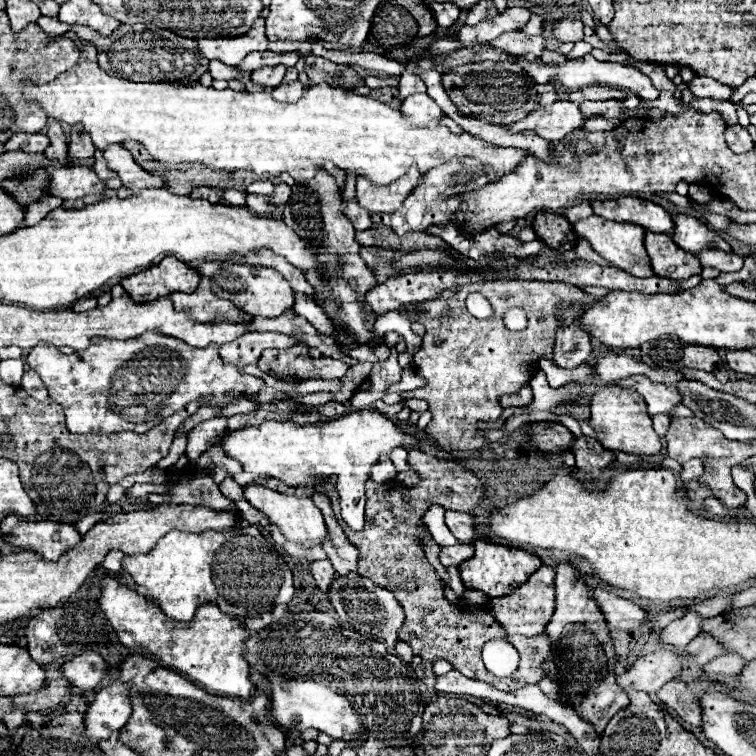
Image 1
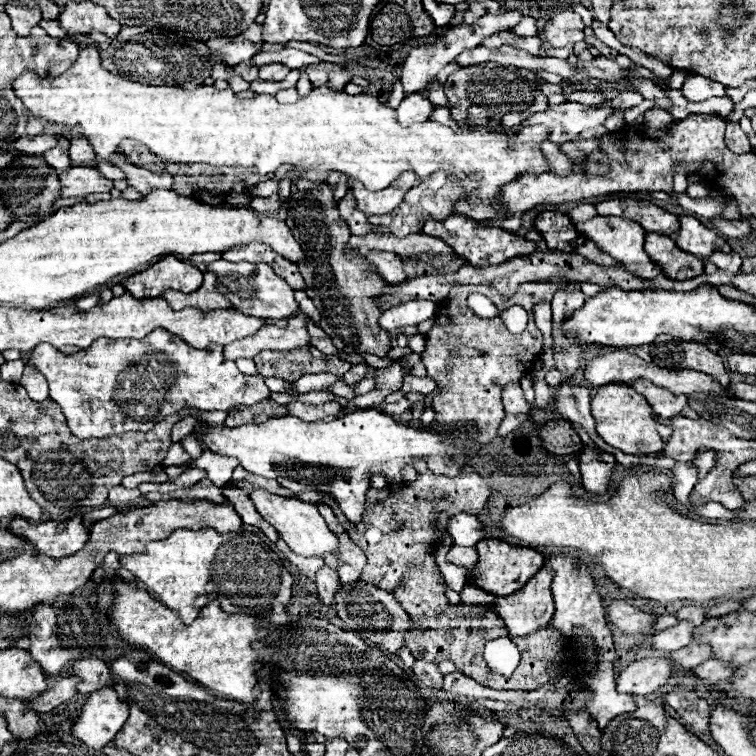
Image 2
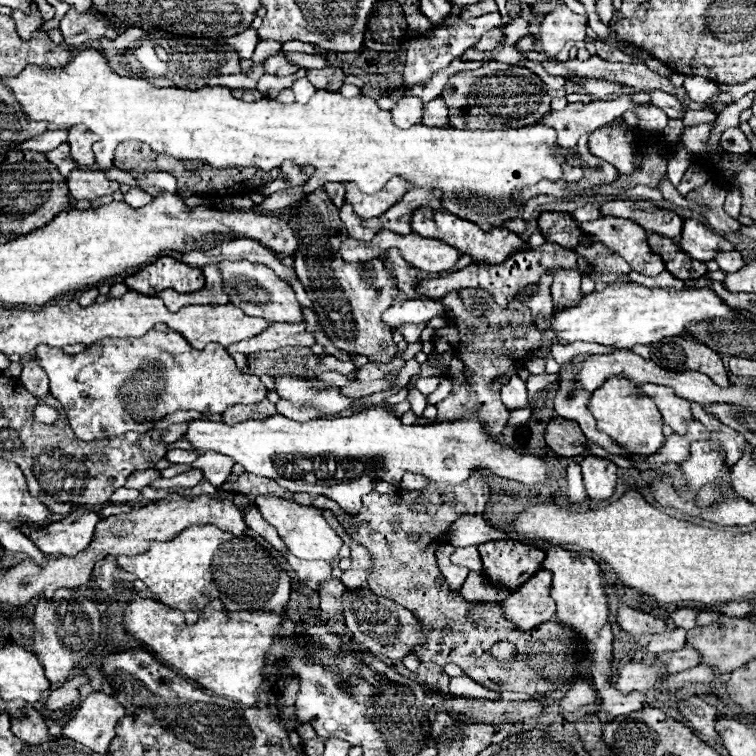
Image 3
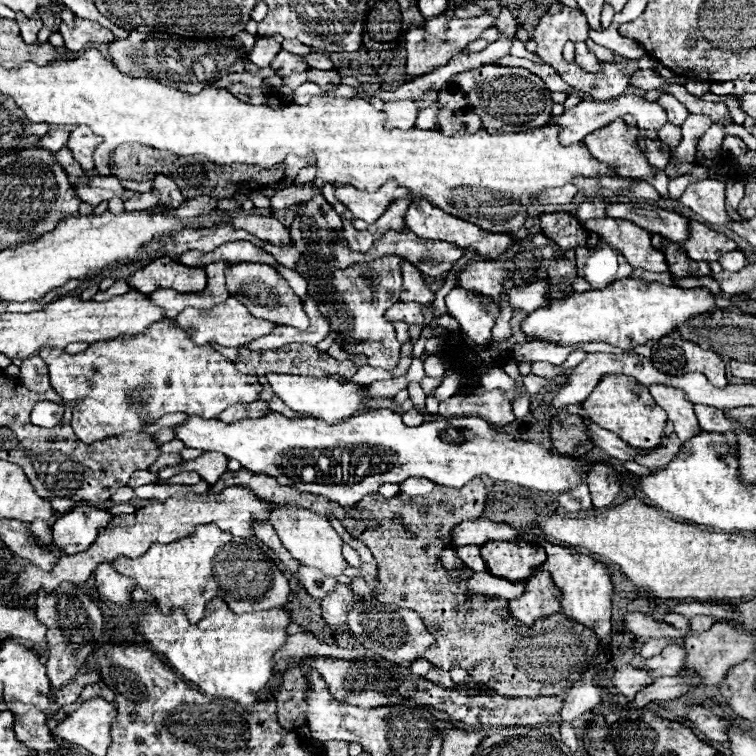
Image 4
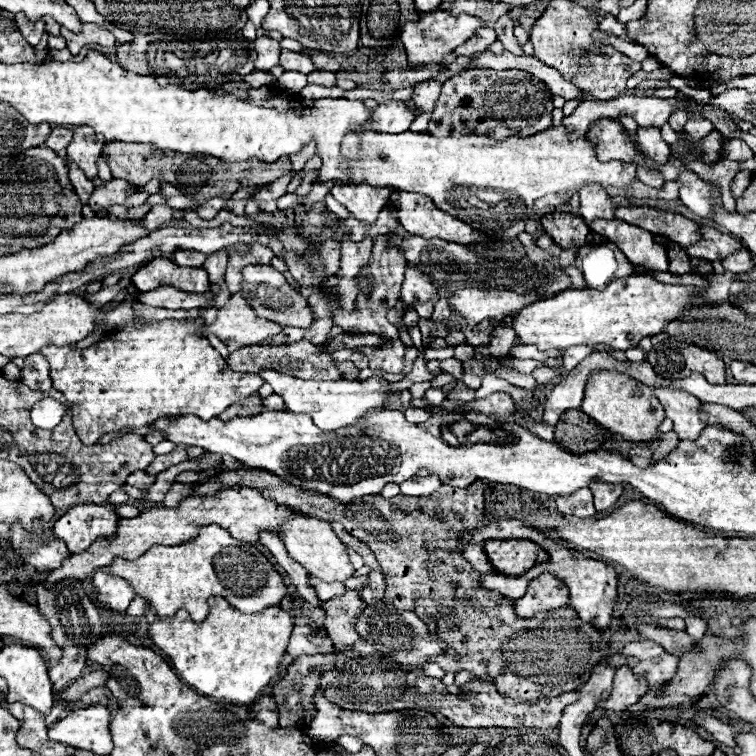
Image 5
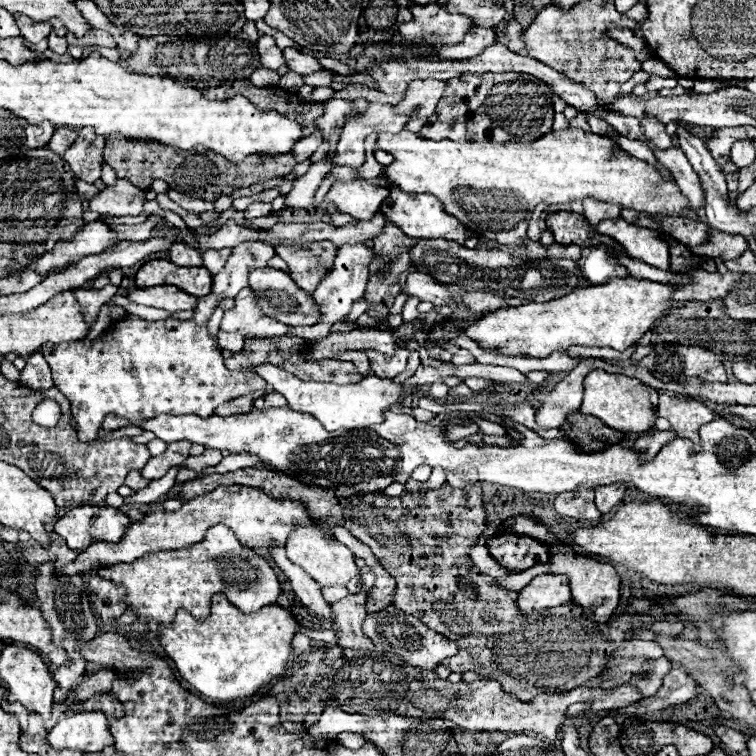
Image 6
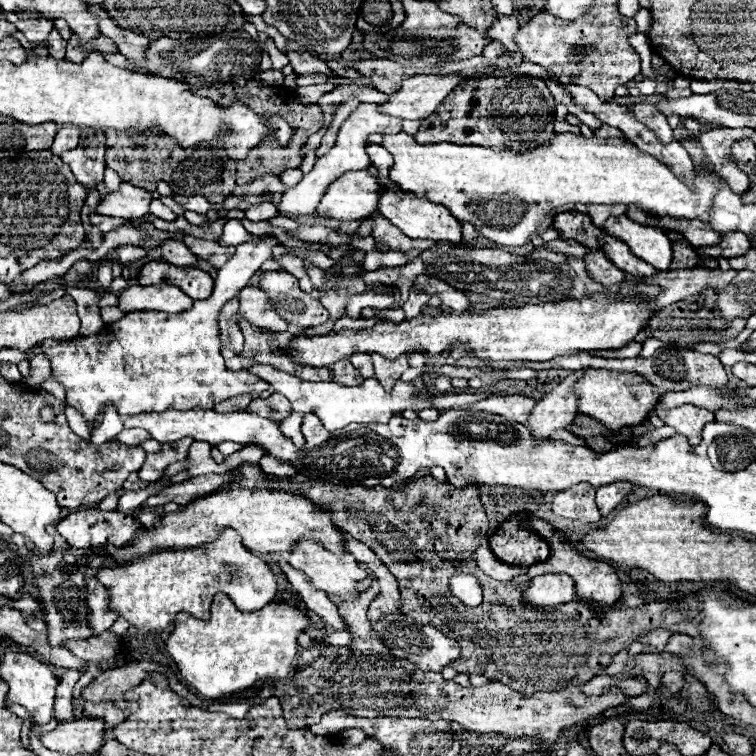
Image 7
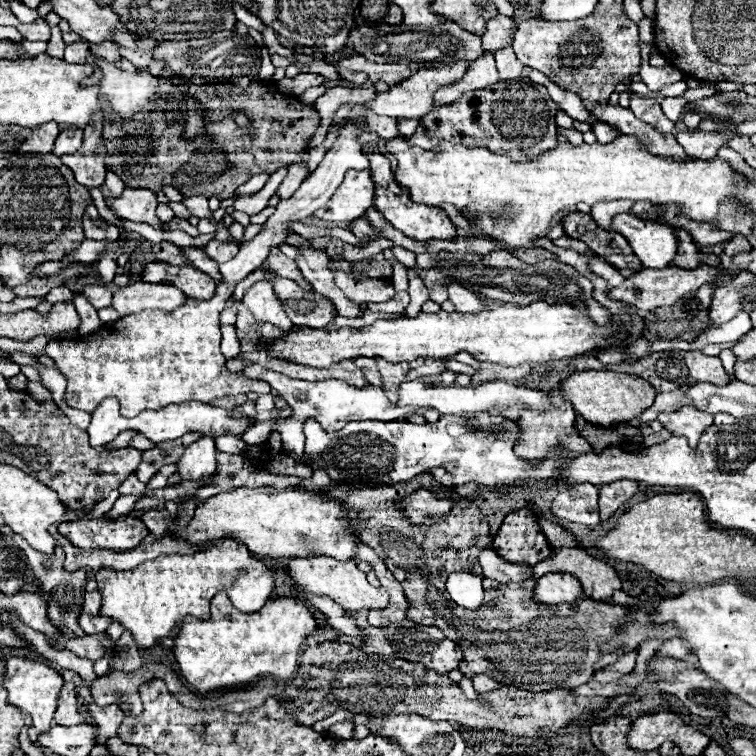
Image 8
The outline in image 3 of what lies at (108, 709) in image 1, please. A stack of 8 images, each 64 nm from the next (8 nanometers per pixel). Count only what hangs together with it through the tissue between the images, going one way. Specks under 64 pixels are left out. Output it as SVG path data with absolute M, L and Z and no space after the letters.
M94 692L78 708L76 716L62 726L62 736L84 744L86 748L106 754L116 722L124 716L124 708L108 694Z

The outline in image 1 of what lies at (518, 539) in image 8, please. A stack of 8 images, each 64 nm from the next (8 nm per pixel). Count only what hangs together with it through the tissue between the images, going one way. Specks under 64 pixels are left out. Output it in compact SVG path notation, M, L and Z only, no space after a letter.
M476 540L474 548L476 548L474 556L468 562L460 564L460 576L466 588L482 590L490 598L508 596L512 590L522 586L542 566L542 560L536 554L520 550L520 548L500 546L500 544L492 544L484 540Z

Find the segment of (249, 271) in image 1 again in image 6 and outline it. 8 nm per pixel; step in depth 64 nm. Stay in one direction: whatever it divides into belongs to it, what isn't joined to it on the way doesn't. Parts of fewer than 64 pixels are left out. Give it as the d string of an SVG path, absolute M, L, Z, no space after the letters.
M256 268L250 272L250 288L258 296L258 304L266 316L272 316L288 326L312 326L320 322L322 312L316 308L316 302L312 302L312 296L306 294L296 286L296 282L282 270L274 268Z

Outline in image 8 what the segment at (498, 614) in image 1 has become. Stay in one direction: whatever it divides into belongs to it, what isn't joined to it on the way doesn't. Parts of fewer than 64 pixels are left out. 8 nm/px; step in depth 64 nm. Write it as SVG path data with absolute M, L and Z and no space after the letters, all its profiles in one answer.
M544 574L536 580L534 600L542 604L576 602L582 598L582 586L572 574Z

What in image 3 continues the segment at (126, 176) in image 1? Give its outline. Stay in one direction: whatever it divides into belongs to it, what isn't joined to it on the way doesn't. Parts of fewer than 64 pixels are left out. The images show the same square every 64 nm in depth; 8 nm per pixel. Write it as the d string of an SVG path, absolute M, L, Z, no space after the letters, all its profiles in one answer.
M148 172L142 178L136 178L140 188L152 196L160 194L160 192L170 192L170 194L178 194L176 192L176 178L168 172Z

